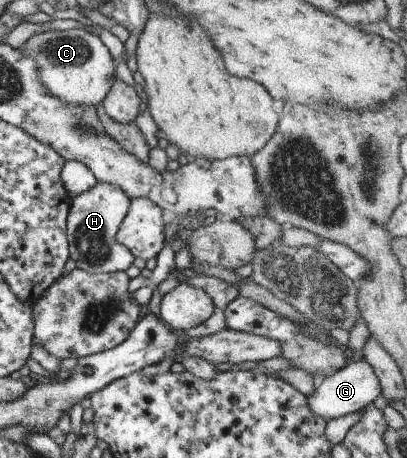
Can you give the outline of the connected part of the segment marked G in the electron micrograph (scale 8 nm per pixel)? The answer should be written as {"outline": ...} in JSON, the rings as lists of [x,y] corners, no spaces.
{"outline":[[[364,359],[347,360],[346,364],[339,370],[318,380],[314,386],[314,391],[306,396],[306,405],[314,415],[324,417],[324,421],[327,422],[329,419],[339,418],[362,410],[363,407],[372,404],[380,394],[380,383],[378,383],[372,367]]]}

